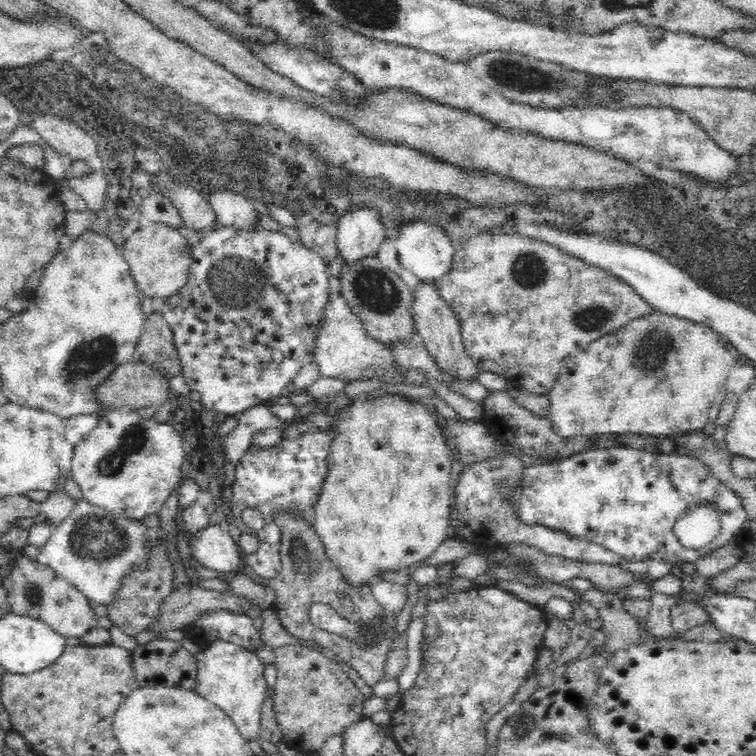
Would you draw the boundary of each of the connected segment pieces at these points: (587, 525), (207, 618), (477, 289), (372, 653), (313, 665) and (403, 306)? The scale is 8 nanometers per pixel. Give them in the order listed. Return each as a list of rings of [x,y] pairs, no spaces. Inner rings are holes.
[[[614,444],[605,449],[580,451],[568,457],[557,457],[556,461],[526,467],[512,497],[517,500],[518,517],[526,524],[561,532],[572,540],[599,544],[615,554],[621,562],[657,560],[674,565],[698,562],[706,554],[733,542],[743,525],[747,524],[747,512],[740,495],[720,482],[700,458],[692,454],[654,453],[622,444]],[[702,500],[716,502],[720,510],[721,530],[710,544],[696,550],[679,541],[673,533],[673,524],[684,510]]]
[[[215,608],[200,613],[196,620],[182,629],[192,640],[198,638],[202,642],[211,643],[226,640],[253,650],[256,641],[262,642],[259,631],[254,629],[252,623],[253,620],[242,612],[235,613],[225,608]]]
[[[482,233],[460,244],[455,250],[452,266],[450,266],[449,271],[446,272],[445,275],[442,275],[437,281],[437,288],[439,289],[442,299],[454,311],[454,314],[460,321],[461,337],[466,355],[476,362],[478,371],[492,372],[538,395],[547,394],[549,392],[558,374],[560,374],[561,369],[566,367],[570,359],[578,356],[579,352],[582,352],[582,349],[586,348],[589,342],[605,334],[613,333],[619,328],[625,327],[626,324],[630,324],[632,320],[642,318],[642,316],[648,316],[648,314],[652,314],[652,312],[655,311],[652,305],[648,304],[648,302],[644,301],[642,297],[636,294],[632,287],[606,270],[588,265],[584,263],[584,261],[566,255],[548,244],[522,237],[496,235],[495,233]]]
[[[297,506],[292,509],[272,510],[271,519],[280,529],[280,572],[276,578],[266,582],[264,578],[254,576],[252,580],[258,584],[264,584],[266,588],[271,588],[274,592],[273,605],[281,625],[298,639],[309,640],[329,648],[338,656],[339,660],[346,662],[358,672],[358,676],[364,680],[369,687],[374,686],[382,680],[382,668],[386,658],[386,652],[391,640],[396,636],[392,634],[382,634],[372,648],[360,648],[355,642],[350,642],[337,634],[326,632],[318,628],[311,622],[309,608],[313,602],[330,603],[334,610],[342,613],[345,619],[350,622],[368,623],[373,625],[383,615],[384,607],[374,598],[371,587],[366,583],[354,585],[344,577],[344,573],[328,558],[326,547],[322,539],[316,532],[311,512],[299,509]]]
[[[284,645],[272,649],[274,653],[273,664],[277,670],[276,681],[272,687],[272,710],[278,727],[282,731],[282,742],[295,750],[295,748],[306,747],[312,752],[318,751],[326,740],[331,737],[340,736],[342,732],[354,722],[362,720],[363,703],[367,699],[354,682],[343,671],[336,662],[310,647],[300,645]]]
[[[364,256],[362,260],[356,260],[354,264],[346,264],[340,272],[338,282],[340,283],[341,296],[350,305],[354,314],[364,323],[370,337],[389,346],[390,343],[416,334],[416,330],[413,328],[413,316],[410,312],[414,304],[413,293],[406,288],[398,274],[383,266],[375,256]]]

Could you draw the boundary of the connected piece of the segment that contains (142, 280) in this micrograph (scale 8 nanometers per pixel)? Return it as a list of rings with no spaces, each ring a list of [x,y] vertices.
[[[143,222],[139,229],[126,238],[122,256],[142,295],[166,299],[176,294],[186,284],[193,262],[192,248],[188,238],[180,234],[179,228],[164,224],[164,222]]]

